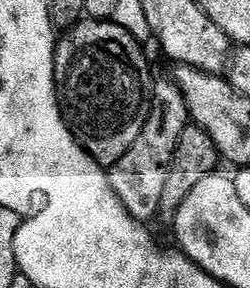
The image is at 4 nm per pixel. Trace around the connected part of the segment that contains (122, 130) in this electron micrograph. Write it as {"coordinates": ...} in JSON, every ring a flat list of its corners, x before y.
{"coordinates":[[79,20,63,34,66,35,63,38,61,35,57,39,54,48,54,91,58,93,58,106,62,110,62,119,66,121,66,126,72,132,75,140,96,159,99,166,103,168,115,166,120,160,120,156,124,156,124,152,128,152,128,148,132,148,132,144,136,144,136,136,140,136,140,132,146,123,146,117,150,115,150,104,152,101,150,62,146,59,146,54,142,51,141,44,124,27,117,26,114,20]]}

